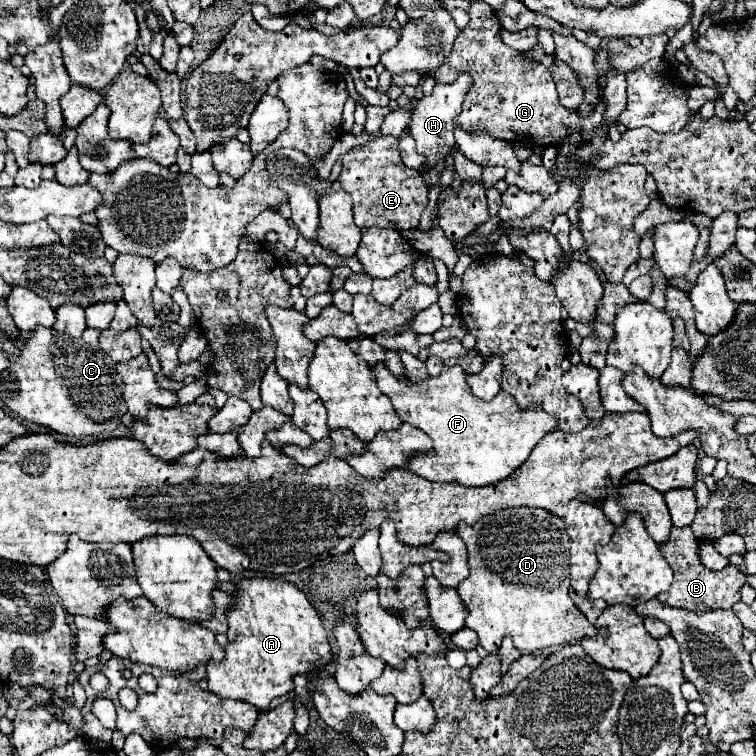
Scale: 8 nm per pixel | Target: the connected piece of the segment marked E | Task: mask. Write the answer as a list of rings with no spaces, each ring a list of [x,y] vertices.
[[[374,137],[368,145],[352,149],[342,159],[340,185],[354,199],[354,223],[360,229],[392,227],[398,231],[416,229],[428,205],[428,185],[418,171],[400,161],[396,137]]]

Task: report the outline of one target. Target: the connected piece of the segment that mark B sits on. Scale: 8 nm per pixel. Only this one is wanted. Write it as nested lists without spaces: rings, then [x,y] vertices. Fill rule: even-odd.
[[[672,529],[670,541],[660,545],[662,557],[672,565],[674,583],[658,601],[670,607],[690,609],[690,611],[714,611],[714,609],[732,609],[734,603],[740,601],[740,587],[746,583],[746,575],[740,573],[734,565],[728,565],[724,571],[712,571],[702,565],[698,559],[698,539],[694,537],[692,529]]]

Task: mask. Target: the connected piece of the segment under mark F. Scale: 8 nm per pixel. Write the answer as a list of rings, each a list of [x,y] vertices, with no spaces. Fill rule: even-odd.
[[[376,365],[372,373],[382,393],[386,393],[392,399],[392,405],[400,419],[404,423],[422,429],[434,441],[434,453],[426,453],[426,457],[414,457],[414,461],[410,461],[408,465],[412,473],[428,481],[450,481],[464,487],[494,485],[510,477],[528,459],[530,451],[546,433],[558,429],[558,417],[546,413],[540,407],[522,409],[514,401],[514,397],[502,389],[496,393],[492,401],[482,401],[474,397],[470,385],[466,383],[466,373],[458,367],[446,367],[440,377],[428,377],[428,381],[424,383],[412,383],[412,381],[400,383],[396,377],[390,377],[390,371],[384,369],[384,365]]]

